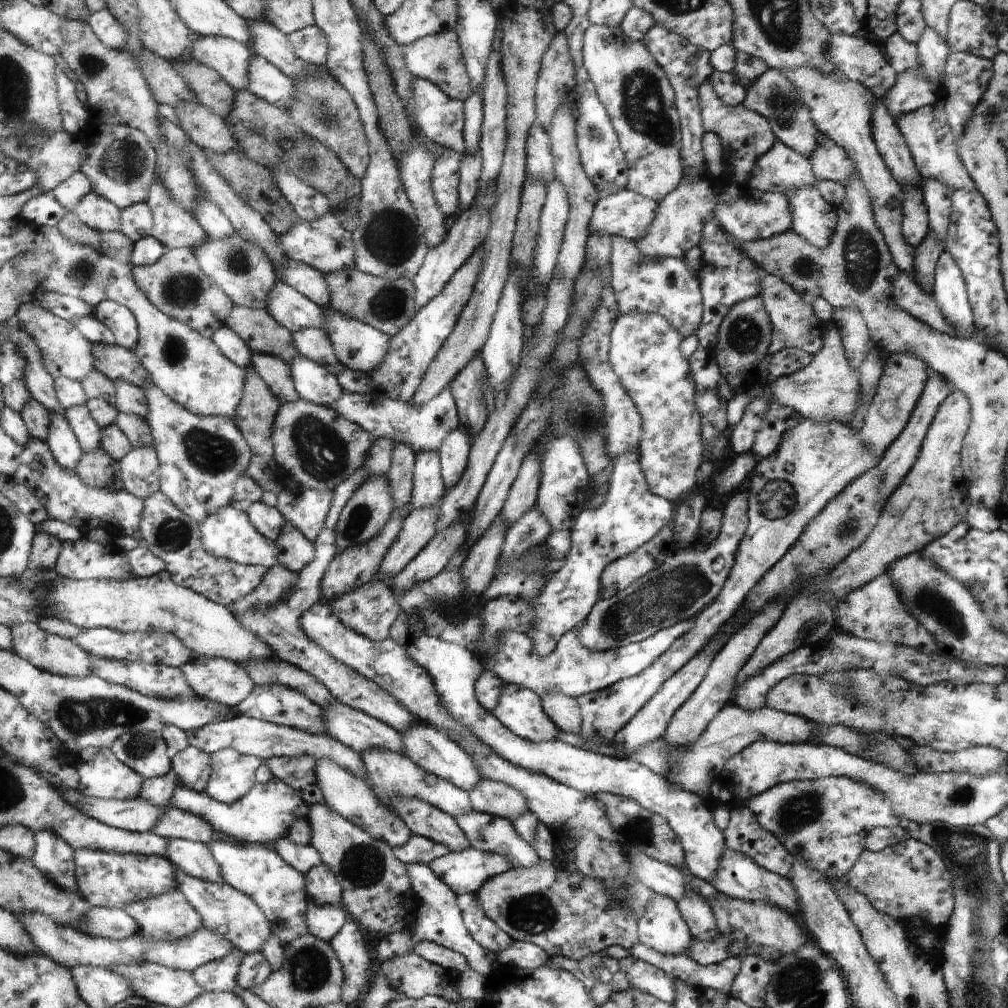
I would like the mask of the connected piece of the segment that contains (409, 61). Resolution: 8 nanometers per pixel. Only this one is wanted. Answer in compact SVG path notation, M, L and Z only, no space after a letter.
M446 30L438 34L425 36L409 45L402 45L402 54L406 68L414 77L436 83L450 98L465 100L473 94L472 83L465 66L465 56L462 54L460 39L455 30Z

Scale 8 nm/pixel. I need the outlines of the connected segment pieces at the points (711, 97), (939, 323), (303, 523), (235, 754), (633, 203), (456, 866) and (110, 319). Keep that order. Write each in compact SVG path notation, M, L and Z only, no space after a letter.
M704 80L699 85L698 100L700 100L703 128L705 132L719 135L722 140L723 160L728 164L733 182L739 185L747 184L754 170L754 162L775 145L773 127L765 116L744 108L742 104L728 106L716 94L710 80Z
M899 272L893 284L893 298L898 306L913 315L920 322L925 322L930 328L942 331L942 334L955 336L952 326L946 322L942 312L938 310L936 300L931 293L926 294L911 274Z
M298 488L284 489L277 496L276 508L285 519L298 527L310 542L318 538L318 534L326 526L333 504L333 492Z
M235 748L214 753L213 780L207 793L220 802L233 805L242 800L257 782L255 772L262 763L257 756L242 754Z
M627 188L616 194L601 197L594 205L588 230L591 234L608 234L640 240L650 230L657 214L658 202Z
M474 847L460 852L450 851L427 865L457 895L476 894L490 878L511 869L510 862L504 856L476 850Z
M108 299L98 305L98 319L110 327L118 338L118 345L136 351L140 344L140 329L136 315L128 306Z

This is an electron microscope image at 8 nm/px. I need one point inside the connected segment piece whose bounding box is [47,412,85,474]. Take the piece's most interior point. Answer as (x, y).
(67, 447)

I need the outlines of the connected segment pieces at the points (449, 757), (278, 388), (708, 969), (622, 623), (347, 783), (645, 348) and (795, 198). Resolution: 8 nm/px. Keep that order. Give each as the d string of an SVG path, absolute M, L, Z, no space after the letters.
M412 724L412 726L408 726L408 730L400 733L402 734L404 754L420 768L453 783L454 786L461 787L466 792L474 790L478 786L478 782L484 780L482 770L478 768L472 755L462 750L457 742L454 742L445 731L441 731L438 727Z
M252 352L252 366L281 404L294 402L301 397L294 386L289 363L270 354Z
M638 939L630 950L635 958L639 958L652 966L657 966L671 978L684 980L691 988L703 990L711 988L730 996L734 979L741 970L741 957L730 957L718 964L701 965L687 956L666 956L656 950L646 948Z
M738 491L732 495L726 508L725 522L716 542L706 550L680 549L661 558L658 568L638 578L620 593L599 599L590 614L577 627L576 636L590 652L606 652L630 643L644 641L660 629L678 620L694 618L712 604L730 575L738 546L748 528L748 494Z
M318 760L315 768L318 786L322 790L327 805L345 819L357 824L374 838L384 840L396 851L400 846L405 846L414 835L406 823L391 809L384 806L374 794L372 787L365 779L350 774L350 770L342 768L334 760Z
M618 314L610 333L610 366L614 374L621 379L622 386L629 392L630 398L641 414L640 466L646 484L653 495L676 502L691 488L700 482L701 465L706 461L705 439L702 438L702 415L698 410L697 387L690 372L689 359L680 353L682 334L672 330L669 322L658 314Z
M815 186L785 195L793 208L792 229L819 249L826 248L838 222L836 206L828 204Z

